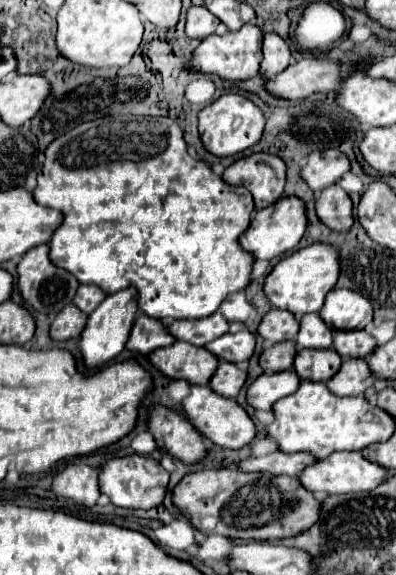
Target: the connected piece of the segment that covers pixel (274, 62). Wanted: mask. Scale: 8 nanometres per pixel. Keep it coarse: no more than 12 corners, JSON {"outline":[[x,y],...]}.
{"outline":[[264,34],[260,72],[274,78],[292,64],[278,34]]}

